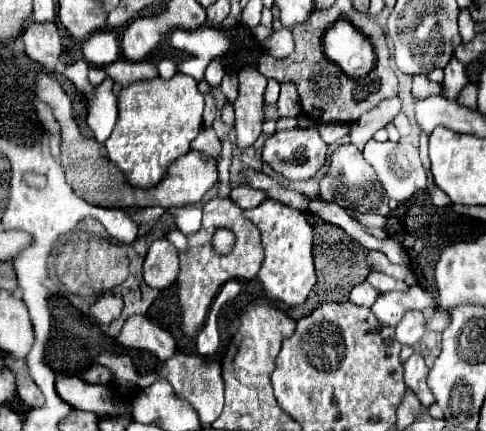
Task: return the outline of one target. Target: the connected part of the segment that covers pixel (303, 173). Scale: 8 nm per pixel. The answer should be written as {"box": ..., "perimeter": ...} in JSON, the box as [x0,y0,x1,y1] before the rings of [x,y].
{"box":[263,128,327,180],"perimeter":[[[291,128],[279,130],[265,140],[263,146],[263,162],[267,162],[275,172],[279,172],[287,180],[309,180],[313,178],[319,168],[325,164],[327,158],[327,144],[321,140],[315,128]]]}

